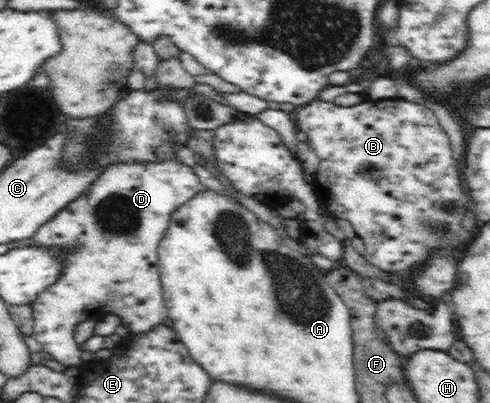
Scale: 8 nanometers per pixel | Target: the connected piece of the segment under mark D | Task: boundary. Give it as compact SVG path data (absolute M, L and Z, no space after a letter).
M156 160L155 163L119 163L119 165L109 165L98 178L94 179L93 185L81 197L77 197L74 201L71 201L65 209L62 209L50 221L42 223L38 227L38 230L30 238L27 238L27 247L46 249L46 251L49 251L49 249L62 249L62 254L60 255L60 265L62 266L60 267L57 279L47 289L43 290L41 294L37 295L35 301L30 303L33 316L32 337L41 343L44 351L53 355L54 359L60 361L66 367L83 366L80 360L81 350L74 340L74 329L83 320L100 318L105 314L115 314L120 317L120 325L123 325L126 329L125 340L137 335L143 335L144 332L151 331L153 327L157 327L159 324L168 324L168 309L164 302L158 270L158 245L162 241L162 237L166 234L170 215L174 211L177 211L189 198L193 198L203 187L205 186L191 167L179 161Z

